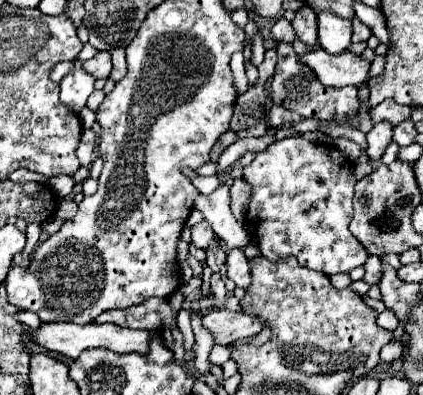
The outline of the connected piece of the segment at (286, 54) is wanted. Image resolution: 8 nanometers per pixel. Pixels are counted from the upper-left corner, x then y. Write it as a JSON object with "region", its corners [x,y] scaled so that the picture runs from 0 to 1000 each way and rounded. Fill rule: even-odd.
{"region":[[[664,109],[655,119],[655,175],[641,200],[641,225],[636,246],[645,251],[650,266],[678,271],[712,291],[716,301],[745,296],[745,301],[787,301],[787,306],[816,306],[844,291],[849,281],[849,251],[844,251],[844,220],[806,220],[806,225],[768,225],[740,180],[712,159],[702,159],[702,139],[688,119],[688,109]]]}

